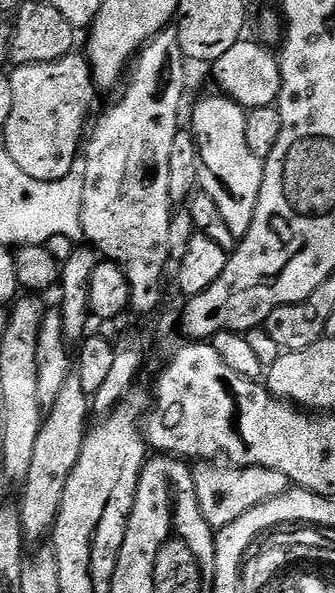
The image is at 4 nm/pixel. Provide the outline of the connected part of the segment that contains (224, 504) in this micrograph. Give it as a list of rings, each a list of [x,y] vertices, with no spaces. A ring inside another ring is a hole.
[[[203,461],[194,468],[193,474],[201,513],[205,517],[206,523],[213,529],[233,525],[233,521],[237,521],[237,517],[249,513],[249,509],[267,503],[270,499],[281,497],[289,490],[289,480],[285,477],[285,473],[277,473],[273,469],[237,467],[220,465],[215,461]]]

